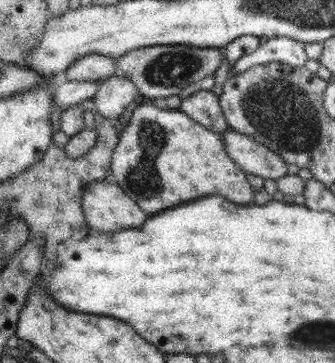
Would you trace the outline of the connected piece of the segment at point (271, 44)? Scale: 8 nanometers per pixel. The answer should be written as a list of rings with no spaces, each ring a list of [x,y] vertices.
[[[273,37],[266,39],[264,45],[259,45],[254,52],[240,56],[229,69],[230,77],[248,71],[255,65],[266,65],[270,62],[278,62],[283,66],[304,67],[306,61],[304,43],[285,37]]]

